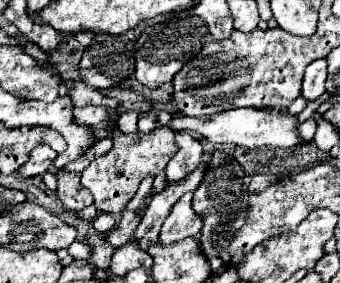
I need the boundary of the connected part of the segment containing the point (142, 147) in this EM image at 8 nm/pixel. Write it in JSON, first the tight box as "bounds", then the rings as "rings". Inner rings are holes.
{"bounds":[81,128,175,214],"rings":[[[159,128],[149,134],[137,134],[137,136],[127,136],[119,130],[113,130],[115,144],[109,154],[95,158],[81,176],[81,184],[93,194],[95,198],[95,208],[99,212],[107,214],[119,214],[125,204],[135,196],[139,182],[145,176],[155,176],[157,172],[165,170],[167,162],[175,154],[175,134],[171,128]]]}

